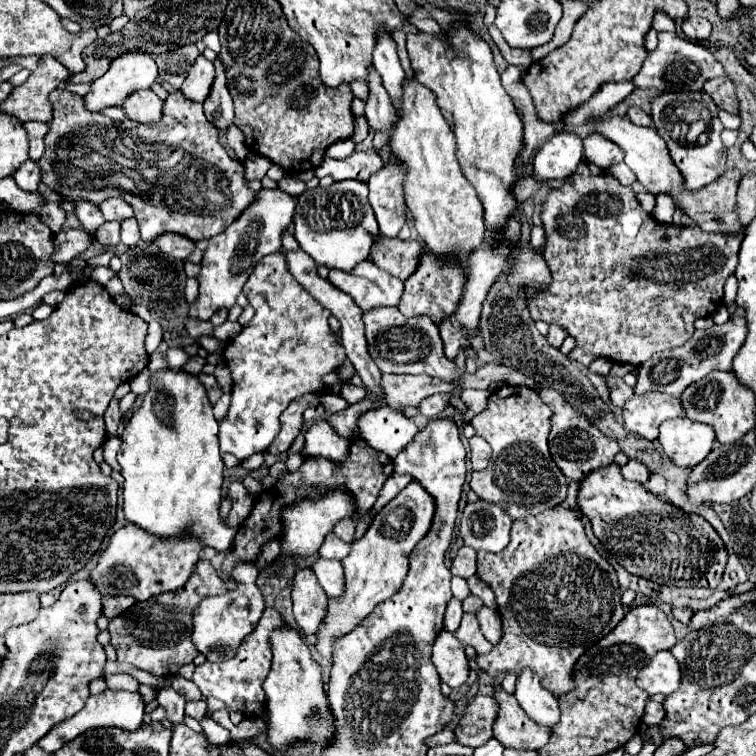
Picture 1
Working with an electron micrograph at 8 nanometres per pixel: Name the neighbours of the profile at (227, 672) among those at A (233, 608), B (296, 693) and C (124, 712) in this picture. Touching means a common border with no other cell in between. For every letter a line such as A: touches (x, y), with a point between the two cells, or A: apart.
A: touches (240, 644)
B: touches (271, 664)
C: apart

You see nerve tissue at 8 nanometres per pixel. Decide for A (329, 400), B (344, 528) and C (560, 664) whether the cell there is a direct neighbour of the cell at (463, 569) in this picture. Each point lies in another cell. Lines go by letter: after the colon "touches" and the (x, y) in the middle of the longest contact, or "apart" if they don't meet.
A: apart
B: apart
C: touches (475, 562)

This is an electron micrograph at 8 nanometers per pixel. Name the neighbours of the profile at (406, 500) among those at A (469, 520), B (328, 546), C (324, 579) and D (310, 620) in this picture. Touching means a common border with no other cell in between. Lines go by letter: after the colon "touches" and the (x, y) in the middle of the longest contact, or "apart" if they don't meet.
A: apart
B: touches (348, 552)
C: touches (343, 581)
D: touches (323, 615)

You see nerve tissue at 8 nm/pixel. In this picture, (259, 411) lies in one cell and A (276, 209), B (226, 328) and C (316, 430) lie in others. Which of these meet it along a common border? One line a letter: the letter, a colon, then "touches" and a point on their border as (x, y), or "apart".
A: touches (256, 264)
B: touches (234, 336)
C: apart

